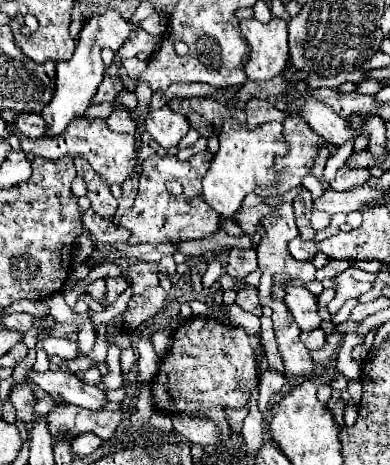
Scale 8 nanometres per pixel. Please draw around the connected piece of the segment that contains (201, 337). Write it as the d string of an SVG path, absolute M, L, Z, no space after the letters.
M200 315L188 319L174 331L174 343L158 365L158 373L152 381L154 405L166 413L186 411L200 419L210 419L220 425L222 439L230 437L224 409L242 409L248 403L250 391L258 387L258 367L254 361L256 337L244 333L242 327L230 327L218 319Z

